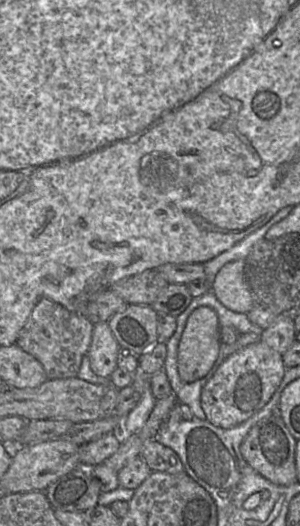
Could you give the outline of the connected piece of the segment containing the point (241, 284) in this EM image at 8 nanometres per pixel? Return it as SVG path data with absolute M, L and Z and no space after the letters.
M246 261L225 264L217 273L211 291L226 308L248 313L256 304L246 278Z

